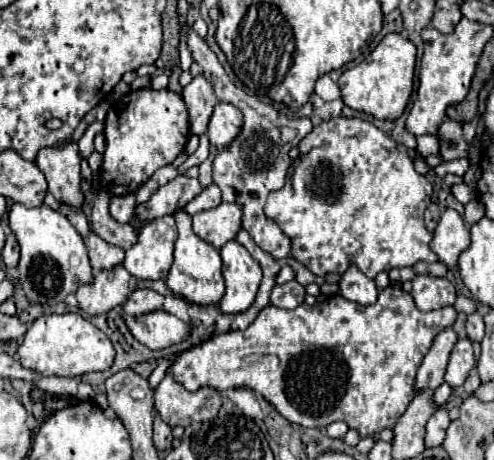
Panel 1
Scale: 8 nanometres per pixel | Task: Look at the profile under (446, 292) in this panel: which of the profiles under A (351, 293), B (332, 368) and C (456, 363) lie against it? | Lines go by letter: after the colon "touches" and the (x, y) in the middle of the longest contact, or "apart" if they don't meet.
A: apart
B: touches (428, 310)
C: apart

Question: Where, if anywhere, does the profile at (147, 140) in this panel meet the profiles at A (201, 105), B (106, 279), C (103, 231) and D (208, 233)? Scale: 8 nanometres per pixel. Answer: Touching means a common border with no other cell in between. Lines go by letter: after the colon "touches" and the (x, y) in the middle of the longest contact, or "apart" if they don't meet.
A: touches (187, 112)
B: apart
C: touches (106, 192)
D: apart

